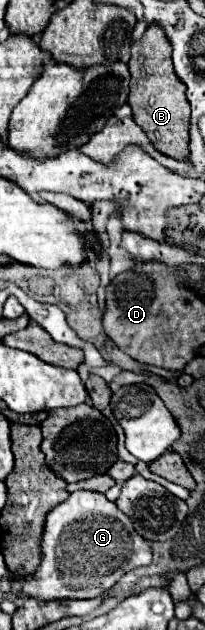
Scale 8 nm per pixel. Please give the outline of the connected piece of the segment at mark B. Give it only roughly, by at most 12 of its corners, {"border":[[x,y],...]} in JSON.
{"border":[[169,38],[131,48],[129,106],[153,146],[187,158],[189,102]]}

